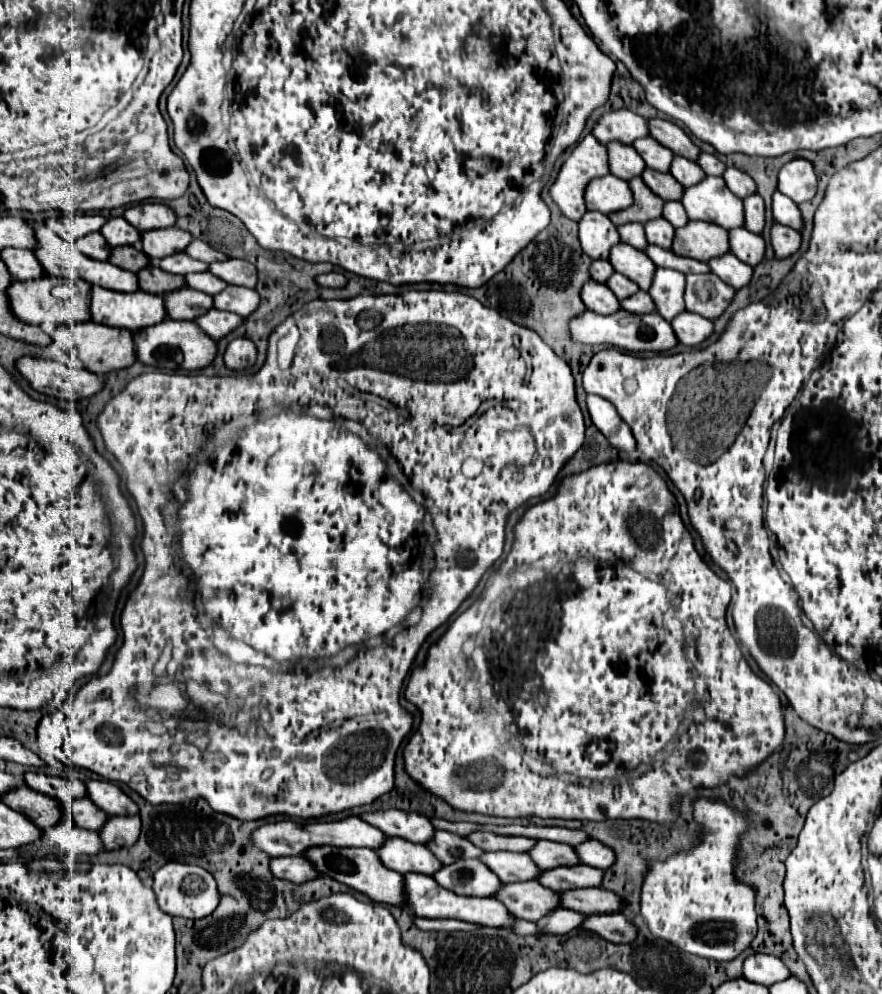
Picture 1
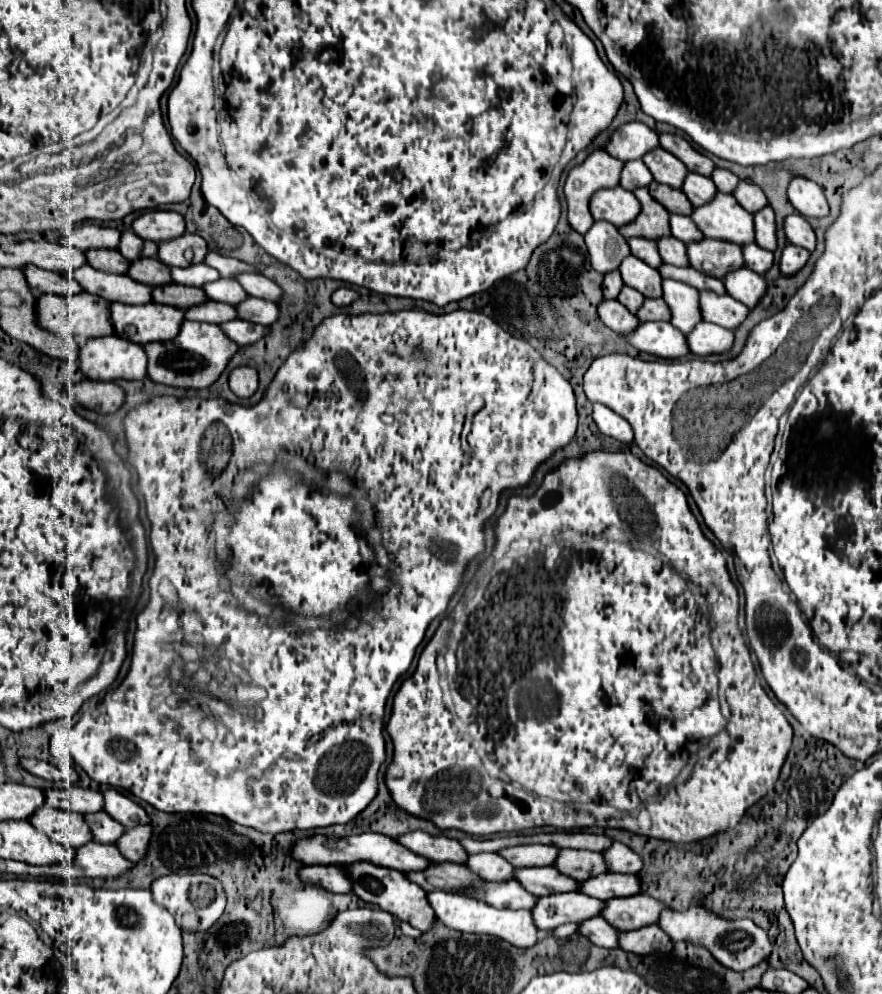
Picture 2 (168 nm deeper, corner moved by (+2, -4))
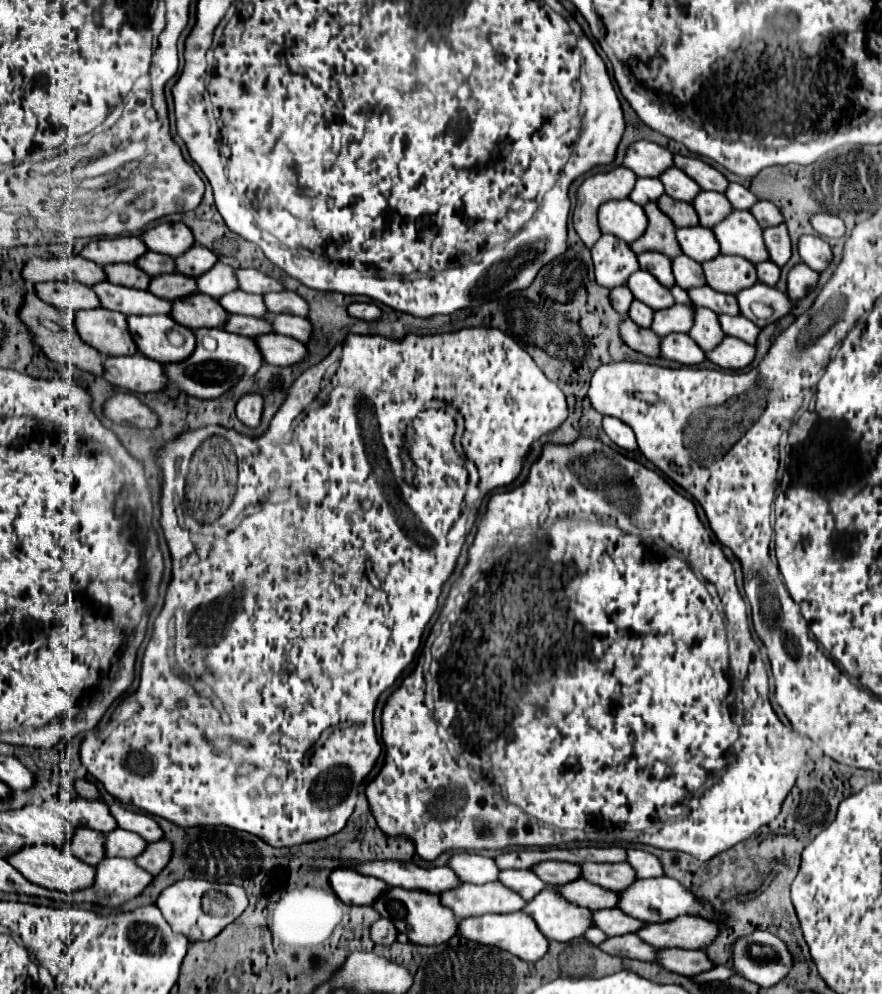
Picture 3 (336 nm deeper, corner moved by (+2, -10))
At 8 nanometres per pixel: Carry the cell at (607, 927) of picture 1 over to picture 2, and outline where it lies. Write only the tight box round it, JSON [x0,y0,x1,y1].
[618,926,672,954]

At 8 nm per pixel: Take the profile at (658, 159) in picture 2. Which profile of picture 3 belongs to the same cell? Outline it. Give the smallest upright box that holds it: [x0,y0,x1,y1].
[660,168,702,202]

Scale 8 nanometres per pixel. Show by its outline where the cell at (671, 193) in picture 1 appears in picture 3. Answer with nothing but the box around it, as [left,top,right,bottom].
[658,194,700,228]

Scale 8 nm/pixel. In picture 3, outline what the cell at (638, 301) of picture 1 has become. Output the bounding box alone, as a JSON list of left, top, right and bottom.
[652,304,692,338]

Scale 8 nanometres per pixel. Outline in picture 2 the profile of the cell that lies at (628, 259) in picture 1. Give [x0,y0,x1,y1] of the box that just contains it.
[620,256,662,298]

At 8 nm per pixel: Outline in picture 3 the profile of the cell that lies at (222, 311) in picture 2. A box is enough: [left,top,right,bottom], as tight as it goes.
[224,314,272,338]

